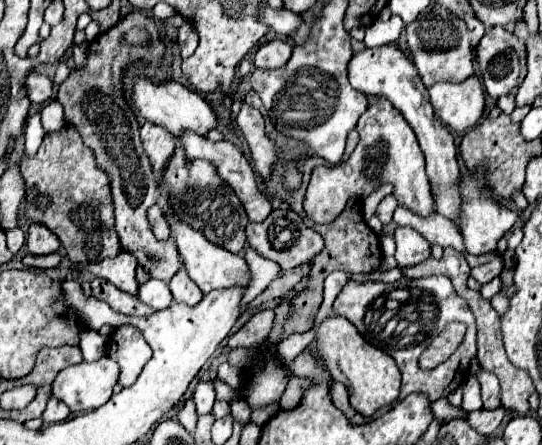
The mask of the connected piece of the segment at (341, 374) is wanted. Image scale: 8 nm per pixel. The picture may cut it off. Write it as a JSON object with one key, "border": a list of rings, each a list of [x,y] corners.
{"border":[[[332,316],[324,320],[324,324],[318,326],[316,330],[318,336],[318,348],[320,348],[320,358],[324,358],[332,378],[336,382],[342,382],[350,394],[350,404],[356,412],[360,412],[364,418],[370,418],[376,410],[390,406],[396,402],[400,394],[400,370],[388,354],[382,350],[370,346],[342,316]]]}

